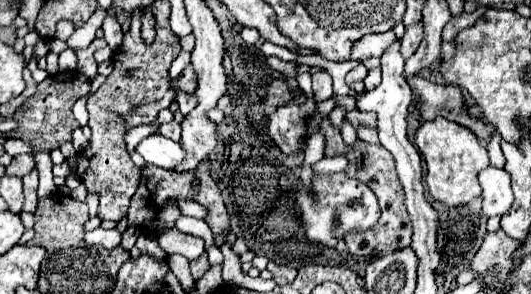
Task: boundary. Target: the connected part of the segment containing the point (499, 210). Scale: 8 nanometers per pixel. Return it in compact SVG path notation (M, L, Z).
M488 166L486 170L480 172L478 180L480 180L482 190L484 190L484 194L482 194L482 198L484 198L482 212L488 218L494 218L494 216L502 218L512 208L512 202L514 202L508 172L498 170L494 166Z

